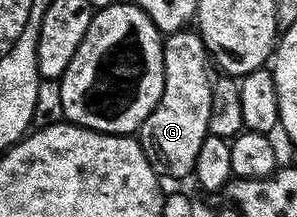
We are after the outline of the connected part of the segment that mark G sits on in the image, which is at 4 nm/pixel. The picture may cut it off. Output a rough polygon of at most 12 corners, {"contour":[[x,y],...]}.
{"contour":[[165,34],[164,91],[136,136],[155,173],[189,178],[208,135],[211,66]]}

